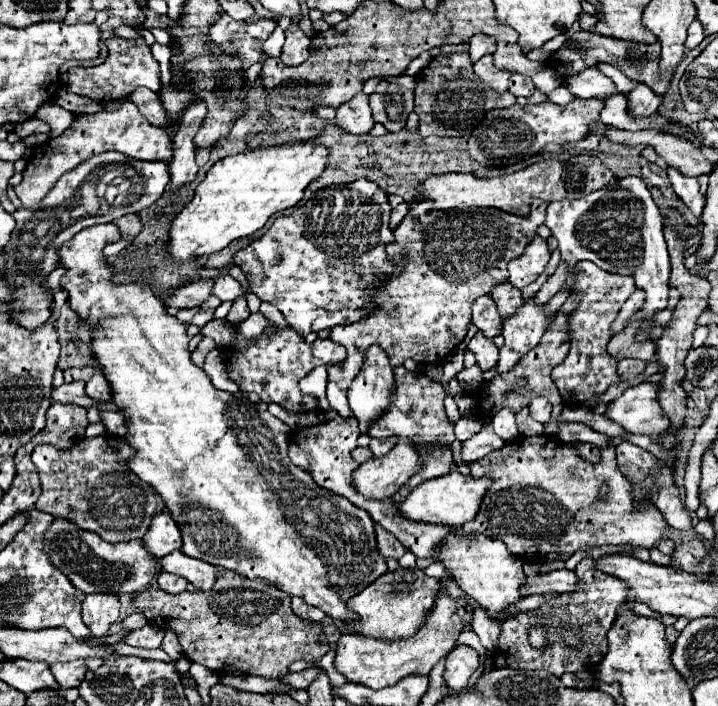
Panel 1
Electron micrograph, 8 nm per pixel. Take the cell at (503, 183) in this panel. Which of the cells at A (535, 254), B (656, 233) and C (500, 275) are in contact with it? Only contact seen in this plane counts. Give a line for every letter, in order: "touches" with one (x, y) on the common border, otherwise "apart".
A: apart
B: touches (556, 200)
C: touches (485, 207)

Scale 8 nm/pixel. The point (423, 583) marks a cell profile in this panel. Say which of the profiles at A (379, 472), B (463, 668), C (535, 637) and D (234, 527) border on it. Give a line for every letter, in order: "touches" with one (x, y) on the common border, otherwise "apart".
A: apart
B: apart
C: apart
D: touches (355, 595)

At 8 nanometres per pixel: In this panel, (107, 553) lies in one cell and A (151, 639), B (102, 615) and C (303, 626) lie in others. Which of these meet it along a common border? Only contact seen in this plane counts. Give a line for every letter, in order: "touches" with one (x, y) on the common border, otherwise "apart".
A: apart
B: touches (103, 592)
C: touches (142, 590)

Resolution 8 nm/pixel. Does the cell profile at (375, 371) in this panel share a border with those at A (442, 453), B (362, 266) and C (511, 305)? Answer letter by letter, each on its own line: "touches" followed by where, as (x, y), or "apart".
A: touches (388, 404)
B: apart
C: apart

